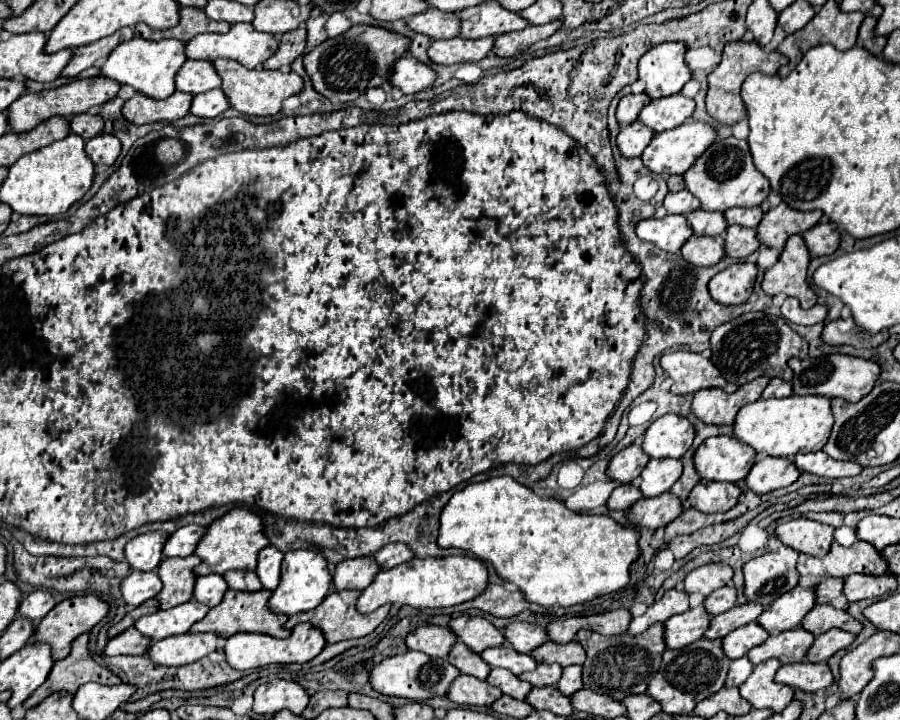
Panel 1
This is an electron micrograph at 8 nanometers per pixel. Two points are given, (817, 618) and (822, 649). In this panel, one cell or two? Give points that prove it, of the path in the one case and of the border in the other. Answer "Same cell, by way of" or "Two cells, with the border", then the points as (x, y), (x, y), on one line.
Two cells, with the border (816, 636), (827, 633), (833, 628), (855, 633), (857, 636)

